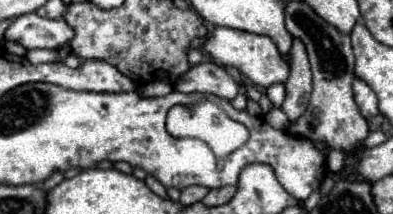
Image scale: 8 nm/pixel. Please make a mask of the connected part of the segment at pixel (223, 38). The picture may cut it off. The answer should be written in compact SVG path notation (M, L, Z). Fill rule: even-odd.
M220 26L214 28L214 32L208 36L208 40L200 48L196 48L188 54L190 66L204 62L202 52L208 52L212 56L212 62L216 62L218 66L238 68L252 84L258 84L258 86L268 88L272 84L284 82L290 74L290 64L284 60L284 56L276 48L276 44L268 36L260 36L260 34L252 34L252 32L234 30L234 28L220 28Z

